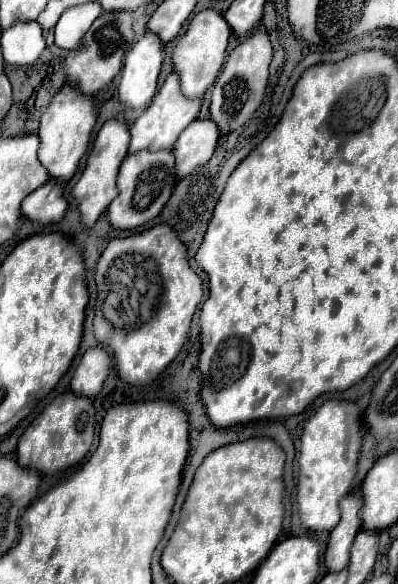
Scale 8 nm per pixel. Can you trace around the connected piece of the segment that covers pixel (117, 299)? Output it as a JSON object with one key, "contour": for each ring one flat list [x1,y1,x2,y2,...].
{"contour":[[157,224,135,236,115,238,109,242,109,246,103,250,97,262,95,282,97,282,97,304,93,320,95,338,113,352,117,374,123,382,131,386,143,386,153,382,181,352,189,334,191,318,203,296,201,278,191,270,187,262,185,244,177,238,175,230,169,224]]}

